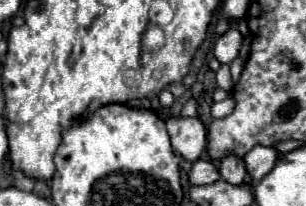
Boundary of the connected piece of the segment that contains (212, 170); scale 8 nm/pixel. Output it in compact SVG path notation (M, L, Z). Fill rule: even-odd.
M199 158L193 162L193 168L189 172L189 182L191 184L213 184L221 178L217 166L211 160Z

